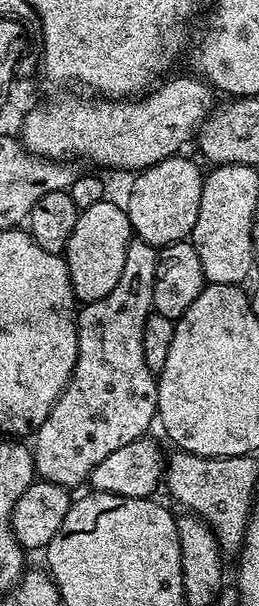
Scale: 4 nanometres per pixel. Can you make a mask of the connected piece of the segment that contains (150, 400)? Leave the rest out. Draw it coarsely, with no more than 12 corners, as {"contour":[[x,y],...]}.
{"contour":[[157,249],[79,309],[78,358],[31,445],[69,490],[145,435]]}

